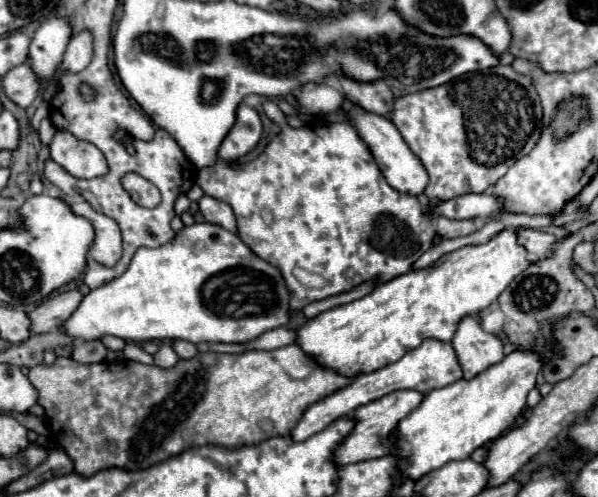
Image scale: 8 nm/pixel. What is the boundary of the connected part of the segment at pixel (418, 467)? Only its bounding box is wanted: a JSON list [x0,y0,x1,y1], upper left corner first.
[393,350,543,480]

